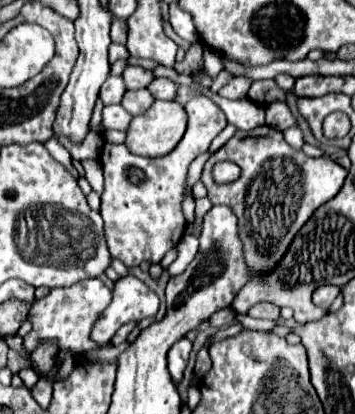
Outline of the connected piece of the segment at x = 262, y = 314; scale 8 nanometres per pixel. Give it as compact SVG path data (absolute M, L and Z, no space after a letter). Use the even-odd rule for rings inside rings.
M258 303L258 305L252 305L248 309L248 315L250 317L260 317L260 319L276 319L280 315L280 309L272 303Z

